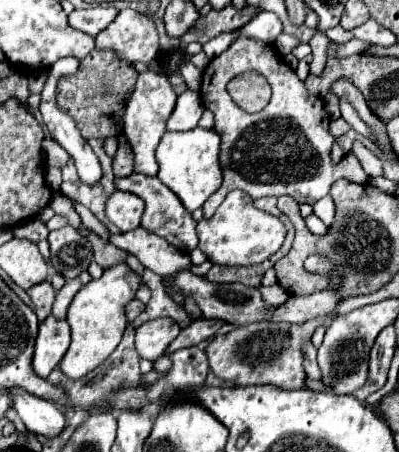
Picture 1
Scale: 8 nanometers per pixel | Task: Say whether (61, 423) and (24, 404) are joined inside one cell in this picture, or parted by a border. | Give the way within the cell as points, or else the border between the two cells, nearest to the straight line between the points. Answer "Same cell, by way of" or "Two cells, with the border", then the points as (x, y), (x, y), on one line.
Same cell, by way of (55, 421)

